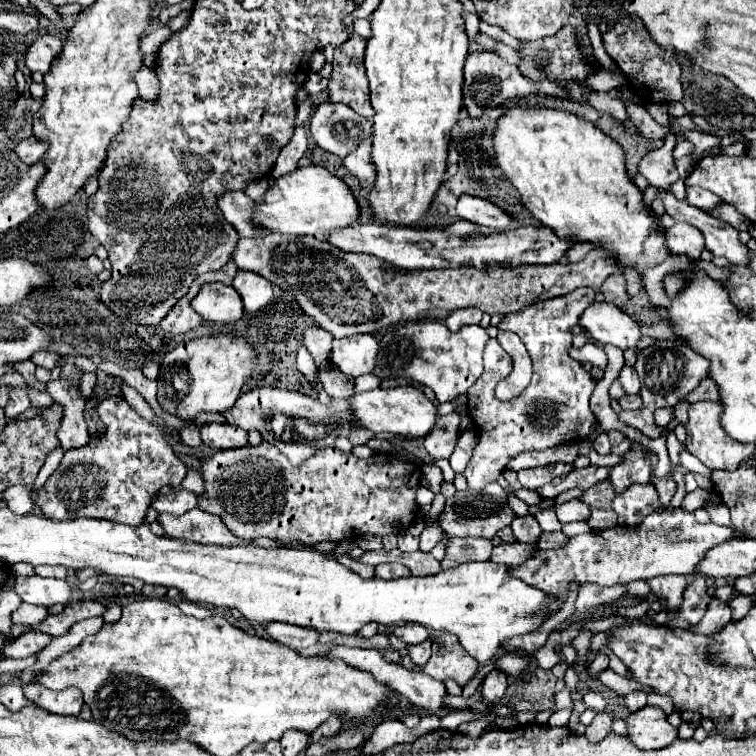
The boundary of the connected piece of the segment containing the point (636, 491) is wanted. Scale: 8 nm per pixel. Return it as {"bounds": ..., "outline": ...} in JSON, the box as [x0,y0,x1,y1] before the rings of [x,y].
{"bounds":[612,484,660,526],"outline":[[[632,484],[622,494],[612,500],[612,508],[618,514],[618,524],[636,526],[648,514],[660,506],[656,498],[656,488],[648,484]]]}

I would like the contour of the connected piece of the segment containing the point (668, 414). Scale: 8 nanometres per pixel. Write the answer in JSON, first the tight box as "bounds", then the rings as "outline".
{"bounds":[654,408,674,426],"outline":[[[660,408],[654,412],[654,424],[656,426],[666,426],[674,418],[674,408]]]}

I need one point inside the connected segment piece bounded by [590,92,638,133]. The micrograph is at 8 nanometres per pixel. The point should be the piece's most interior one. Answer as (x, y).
(602, 102)

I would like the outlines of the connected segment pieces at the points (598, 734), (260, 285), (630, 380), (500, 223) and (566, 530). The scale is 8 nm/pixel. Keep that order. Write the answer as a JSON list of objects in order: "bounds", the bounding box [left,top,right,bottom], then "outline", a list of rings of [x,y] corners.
[{"bounds":[586,712,614,744],"outline":[[[598,712],[592,724],[586,728],[586,738],[594,744],[604,740],[612,732],[612,722],[614,722],[614,716],[610,712]]]},{"bounds":[232,270,272,314],"outline":[[[238,270],[232,286],[240,292],[240,296],[244,300],[244,310],[248,314],[258,312],[272,300],[272,284],[256,272]]]},{"bounds":[618,366,641,395],"outline":[[[632,366],[622,368],[622,372],[618,374],[618,382],[622,384],[622,390],[626,390],[626,394],[640,395],[641,383]]]},{"bounds":[456,196,512,230],"outline":[[[460,196],[458,204],[456,204],[456,212],[462,220],[468,220],[472,224],[478,226],[486,226],[486,228],[496,228],[496,230],[506,230],[512,224],[512,218],[502,212],[498,206],[494,206],[488,200],[480,200],[474,196]]]},{"bounds":[562,521,591,537],"outline":[[[576,521],[571,523],[563,524],[562,532],[569,537],[589,532],[591,528],[586,522]]]}]

